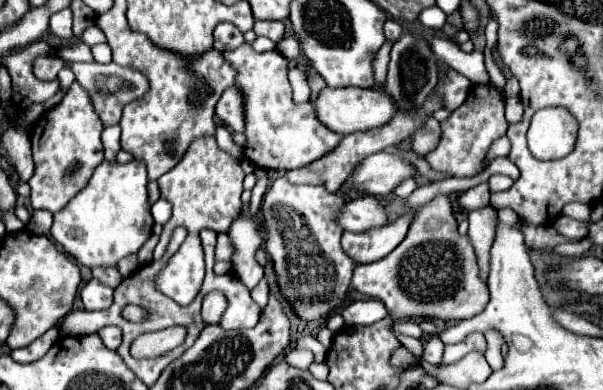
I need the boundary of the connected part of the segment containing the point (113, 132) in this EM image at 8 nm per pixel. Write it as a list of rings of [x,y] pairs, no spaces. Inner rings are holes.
[[[113,125],[113,127],[105,127],[101,135],[103,135],[105,159],[109,159],[109,161],[115,161],[115,155],[117,155],[117,151],[121,149],[121,147],[119,147],[119,139],[121,139],[121,129],[119,129],[117,125]]]

